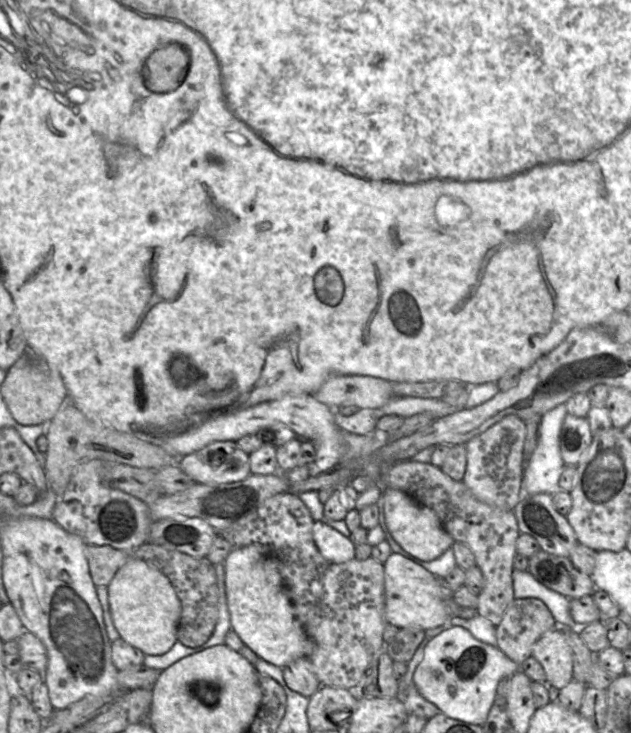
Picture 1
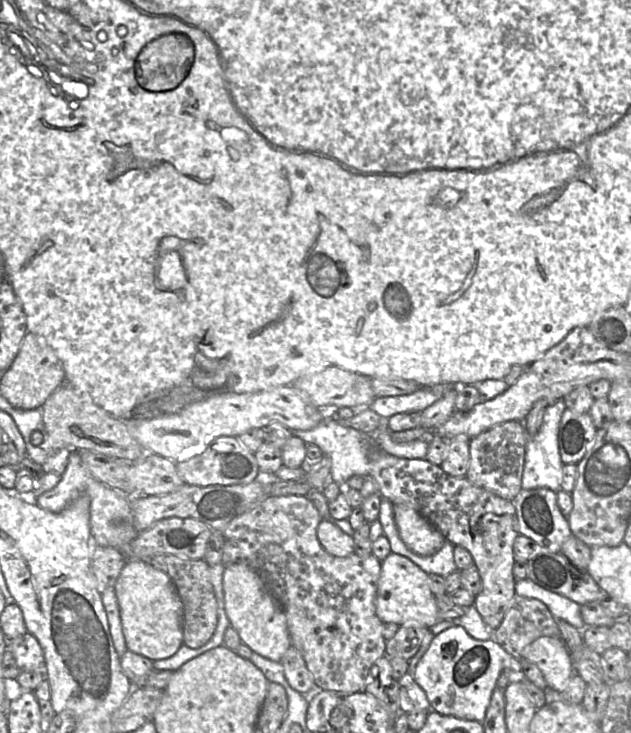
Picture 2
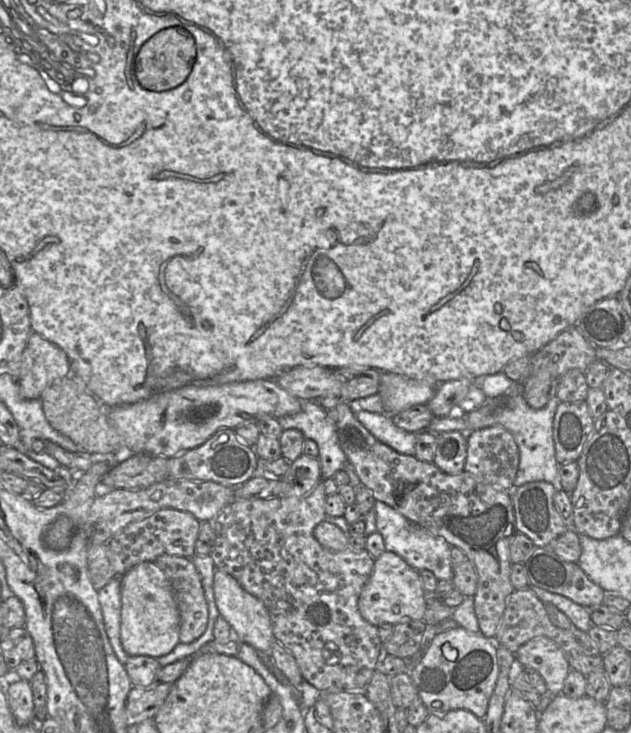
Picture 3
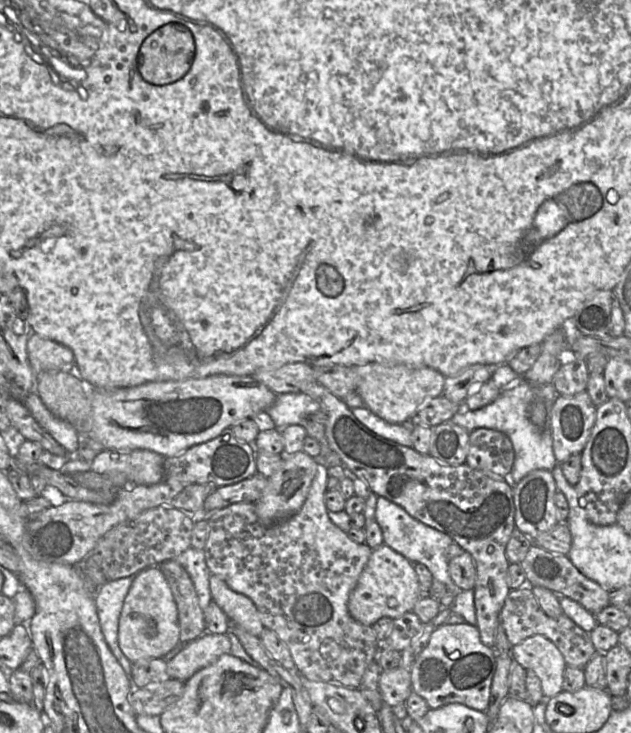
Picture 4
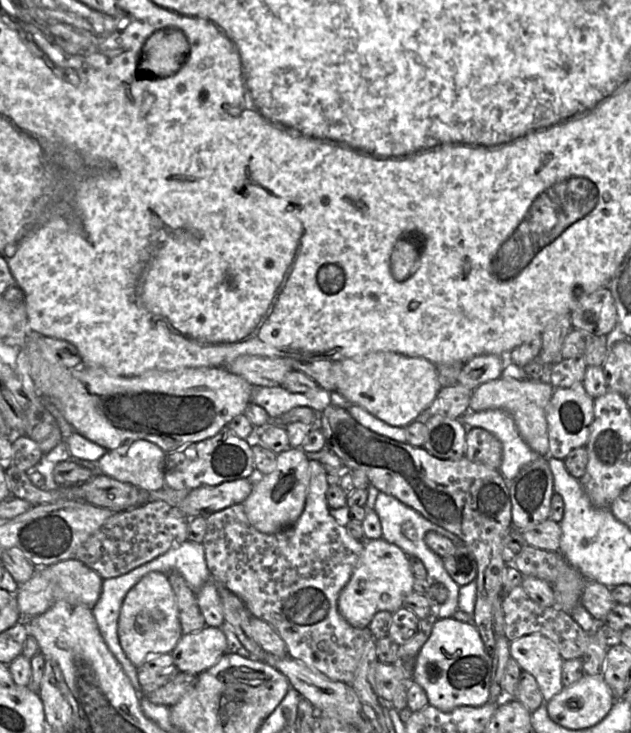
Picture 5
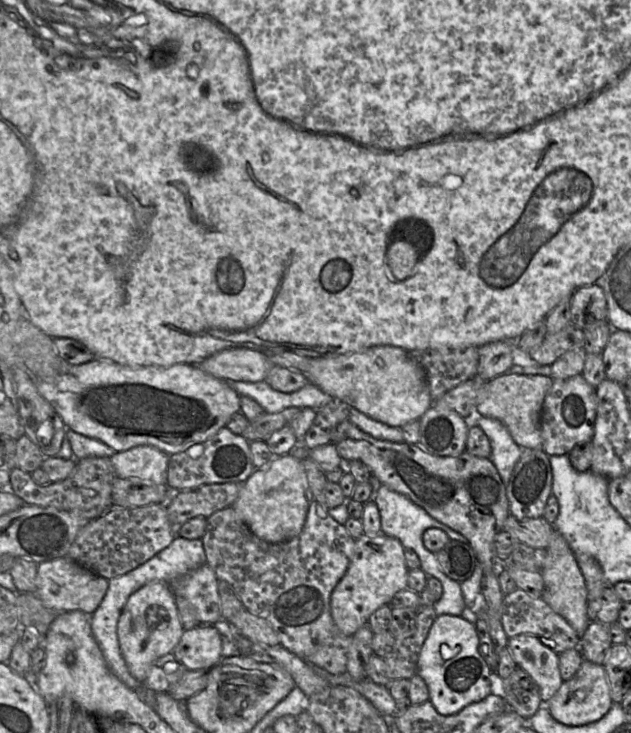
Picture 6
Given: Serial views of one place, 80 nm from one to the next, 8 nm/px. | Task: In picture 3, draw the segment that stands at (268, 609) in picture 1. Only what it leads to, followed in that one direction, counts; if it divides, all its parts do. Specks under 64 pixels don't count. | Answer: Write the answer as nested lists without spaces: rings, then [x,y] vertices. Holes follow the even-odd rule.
[[[215,570],[213,590],[216,607],[226,622],[233,629],[235,638],[240,643],[253,647],[259,654],[269,654],[275,641],[269,613],[261,600],[244,590],[230,574]]]

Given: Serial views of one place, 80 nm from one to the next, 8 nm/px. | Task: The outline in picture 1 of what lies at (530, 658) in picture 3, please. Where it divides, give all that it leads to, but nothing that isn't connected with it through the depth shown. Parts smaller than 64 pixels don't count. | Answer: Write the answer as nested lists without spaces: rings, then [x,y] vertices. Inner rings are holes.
[[[556,627],[545,633],[532,647],[532,657],[534,657],[543,667],[548,682],[557,688],[563,689],[573,680],[573,659],[572,649],[566,639],[566,630]]]

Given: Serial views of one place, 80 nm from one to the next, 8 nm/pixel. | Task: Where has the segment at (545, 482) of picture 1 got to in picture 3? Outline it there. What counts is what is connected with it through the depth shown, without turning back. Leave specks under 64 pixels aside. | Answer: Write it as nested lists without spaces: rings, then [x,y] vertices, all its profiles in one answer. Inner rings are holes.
[[[516,383],[511,387],[510,393],[498,402],[499,405],[493,413],[484,417],[483,426],[499,425],[512,434],[519,450],[519,466],[514,488],[536,481],[558,485],[561,465],[556,460],[553,423],[556,409],[561,403],[560,399],[554,396],[543,408],[533,409],[523,396],[522,384]]]

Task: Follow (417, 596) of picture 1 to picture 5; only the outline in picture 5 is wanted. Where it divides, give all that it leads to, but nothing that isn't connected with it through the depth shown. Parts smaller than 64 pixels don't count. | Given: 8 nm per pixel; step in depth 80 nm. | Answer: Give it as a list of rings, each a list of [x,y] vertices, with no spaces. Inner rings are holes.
[[[363,539],[363,551],[349,581],[338,596],[340,615],[356,628],[368,627],[379,611],[396,612],[405,597],[414,591],[415,575],[408,556],[397,545],[379,539]]]

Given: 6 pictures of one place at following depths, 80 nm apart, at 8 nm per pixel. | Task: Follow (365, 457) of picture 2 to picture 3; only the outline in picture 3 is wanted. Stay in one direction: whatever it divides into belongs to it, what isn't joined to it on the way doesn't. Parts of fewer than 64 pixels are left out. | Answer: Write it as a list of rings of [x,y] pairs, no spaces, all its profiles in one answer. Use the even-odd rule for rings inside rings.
[[[300,400],[300,403],[299,412],[279,417],[277,421],[283,430],[298,429],[304,438],[317,443],[322,480],[333,478],[349,462],[340,447],[335,423],[316,400]]]

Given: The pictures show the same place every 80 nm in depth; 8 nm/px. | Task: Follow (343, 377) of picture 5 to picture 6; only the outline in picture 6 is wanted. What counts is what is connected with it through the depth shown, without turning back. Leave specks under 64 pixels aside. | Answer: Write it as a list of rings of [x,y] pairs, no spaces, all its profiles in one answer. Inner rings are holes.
[[[376,345],[352,353],[310,357],[308,370],[302,373],[332,398],[392,427],[419,419],[432,405],[424,368],[412,354],[396,346]]]

